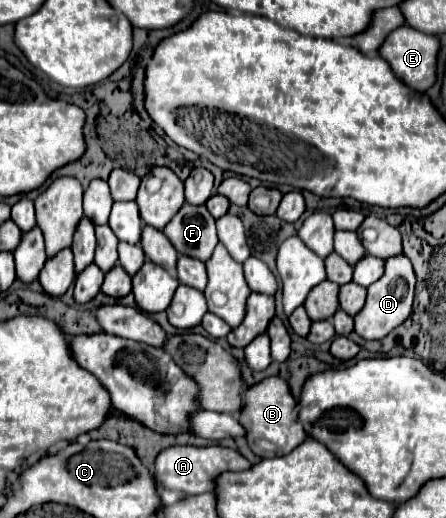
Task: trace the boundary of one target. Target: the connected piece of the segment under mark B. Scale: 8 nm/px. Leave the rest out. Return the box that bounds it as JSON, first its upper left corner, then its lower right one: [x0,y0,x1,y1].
[239,378,305,456]

